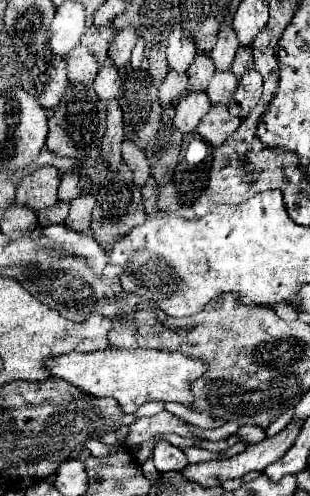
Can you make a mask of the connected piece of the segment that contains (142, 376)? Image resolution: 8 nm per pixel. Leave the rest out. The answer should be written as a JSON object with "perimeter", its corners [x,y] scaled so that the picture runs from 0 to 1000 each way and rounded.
{"perimeter":[[[345,702],[306,710],[223,710],[145,730],[145,742],[165,758],[184,758],[261,790],[313,802],[371,802],[390,815],[403,835],[429,835],[442,819],[468,810],[584,810],[610,819],[623,794],[610,774],[635,766],[661,746],[661,726],[623,726],[577,710],[519,710],[519,706],[403,706],[403,702]]]}

